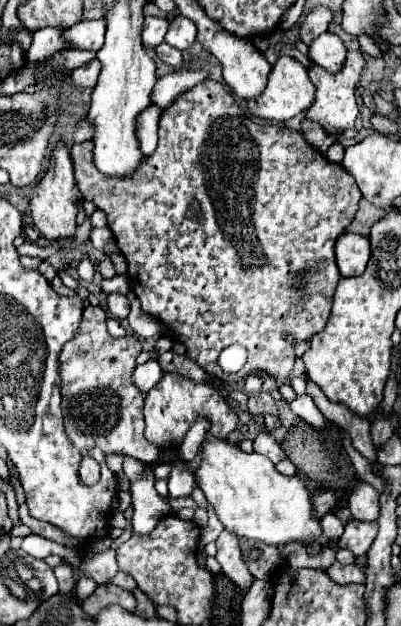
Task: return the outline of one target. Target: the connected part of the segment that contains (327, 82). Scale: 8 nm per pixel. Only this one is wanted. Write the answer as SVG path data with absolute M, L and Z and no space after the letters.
M348 51L346 65L338 73L328 73L326 69L310 69L310 79L316 85L316 103L306 113L306 119L316 121L328 135L342 135L346 129L354 127L358 117L358 103L356 103L356 87L364 75L364 57L360 51Z

